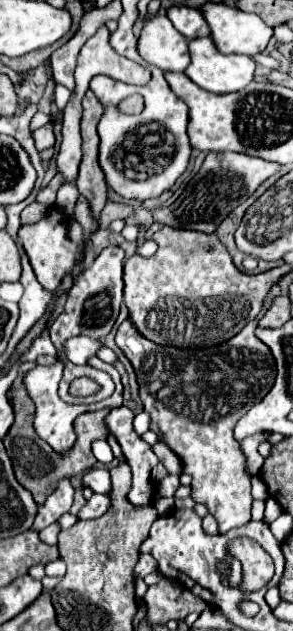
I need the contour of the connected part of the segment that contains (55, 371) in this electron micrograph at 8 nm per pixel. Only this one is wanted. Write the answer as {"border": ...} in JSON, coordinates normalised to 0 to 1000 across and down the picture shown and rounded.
{"border":[[[311,564],[311,567],[297,571],[297,577],[317,580],[317,583],[331,583],[331,586],[365,590],[365,593],[386,599],[386,605],[392,605],[392,621],[386,621],[372,631],[358,631],[358,634],[345,634],[345,637],[324,637],[324,640],[229,640],[229,637],[215,637],[215,634],[201,631],[195,612],[201,612],[201,602],[208,602],[215,596],[215,580],[222,580],[208,571],[195,571],[195,574],[174,577],[174,580],[119,580],[113,586],[99,586],[99,590],[78,596],[78,612],[85,612],[99,631],[106,631],[113,640],[119,640],[119,666],[113,666],[119,681],[126,681],[126,688],[133,688],[195,719],[222,719],[229,713],[249,710],[249,704],[256,704],[263,696],[249,666],[256,666],[270,656],[304,653],[304,650],[345,650],[345,647],[358,647],[358,643],[399,647],[399,643],[420,640],[420,612],[413,612],[413,602],[406,602],[406,590],[399,590],[379,577],[338,571],[331,564]]]}

